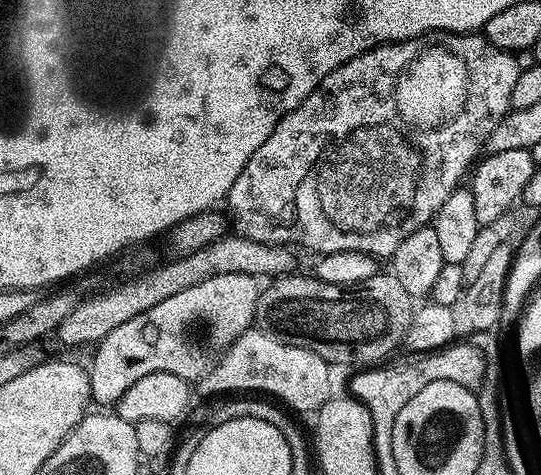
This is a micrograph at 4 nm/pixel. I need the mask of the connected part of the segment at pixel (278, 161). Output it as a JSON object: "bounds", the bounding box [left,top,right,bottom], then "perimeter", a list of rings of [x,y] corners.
{"bounds":[226,31,522,257],"perimeter":[[[429,31],[418,39],[382,43],[379,47],[372,47],[366,53],[346,61],[341,67],[334,69],[334,73],[325,77],[314,89],[314,93],[310,93],[310,97],[306,97],[306,101],[298,105],[298,109],[286,113],[286,117],[280,119],[274,133],[270,133],[270,137],[266,137],[266,141],[262,141],[262,145],[254,149],[254,157],[250,157],[242,173],[238,173],[238,181],[234,181],[234,185],[228,190],[226,200],[226,206],[232,210],[232,219],[236,222],[235,230],[250,241],[295,245],[297,248],[309,247],[320,255],[357,251],[377,257],[390,257],[394,249],[414,229],[422,229],[431,224],[438,209],[442,209],[442,201],[446,201],[446,197],[450,197],[450,193],[461,186],[460,177],[467,174],[469,167],[485,148],[494,125],[498,125],[498,121],[502,121],[502,117],[508,114],[510,92],[522,70],[521,64],[516,64],[516,59],[513,52],[498,49],[480,33],[459,35],[453,31]]]}

